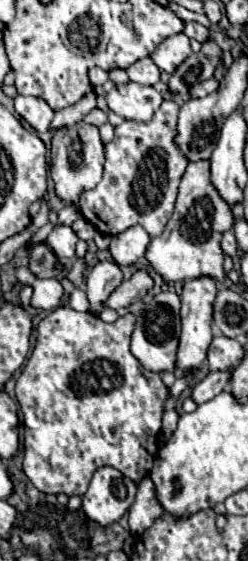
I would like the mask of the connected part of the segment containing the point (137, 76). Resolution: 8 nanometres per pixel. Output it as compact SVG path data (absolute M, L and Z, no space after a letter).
M142 58L140 62L134 62L126 70L126 74L128 74L128 78L132 82L144 84L144 86L154 86L160 80L160 70L158 70L158 66L150 58Z

